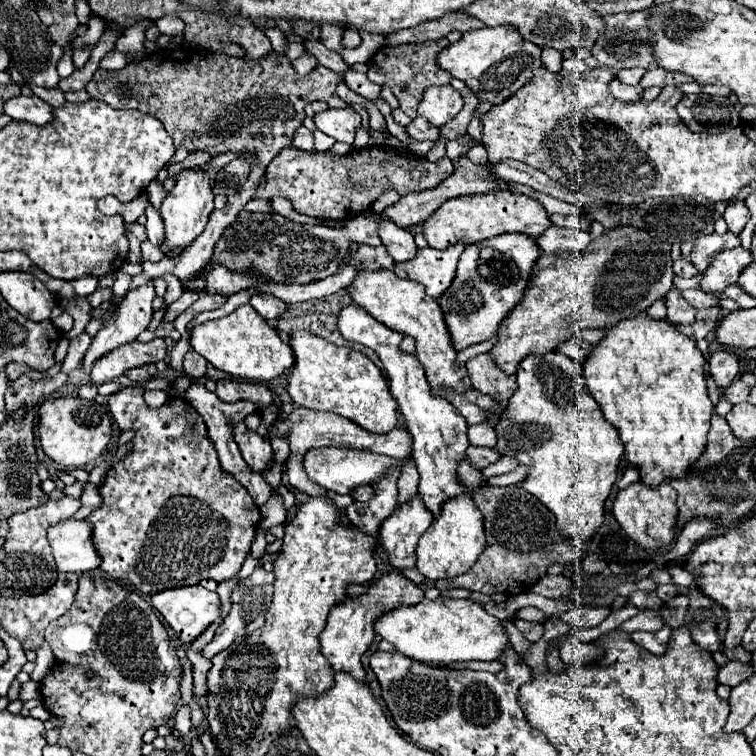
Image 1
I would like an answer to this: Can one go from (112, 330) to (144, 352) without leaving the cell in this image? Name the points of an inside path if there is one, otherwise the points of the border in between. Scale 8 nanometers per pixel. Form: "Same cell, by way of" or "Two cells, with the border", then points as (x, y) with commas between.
Two cells, with the border (90, 376), (93, 365), (101, 357), (110, 353), (113, 349), (121, 347), (121, 345), (137, 340)

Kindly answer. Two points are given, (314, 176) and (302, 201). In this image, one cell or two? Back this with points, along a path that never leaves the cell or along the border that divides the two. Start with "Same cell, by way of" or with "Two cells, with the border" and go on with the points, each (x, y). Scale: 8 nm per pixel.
Same cell, by way of (318, 195)

